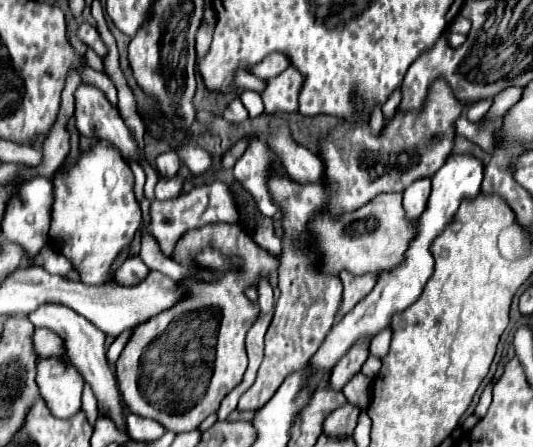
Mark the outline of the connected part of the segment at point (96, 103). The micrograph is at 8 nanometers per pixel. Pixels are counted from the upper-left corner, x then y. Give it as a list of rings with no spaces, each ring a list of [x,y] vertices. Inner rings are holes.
[[[80,84],[74,92],[74,106],[76,130],[82,136],[104,138],[122,152],[122,158],[138,162],[138,148],[130,130],[120,118],[118,108],[114,108],[98,88]]]

